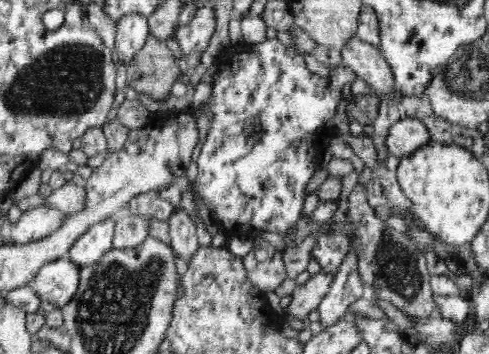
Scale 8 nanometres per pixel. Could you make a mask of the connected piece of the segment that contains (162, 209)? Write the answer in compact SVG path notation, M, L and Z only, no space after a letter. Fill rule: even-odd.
M154 189L140 193L127 203L131 214L141 215L147 219L165 221L179 213L181 205L173 205L165 199L160 199Z

